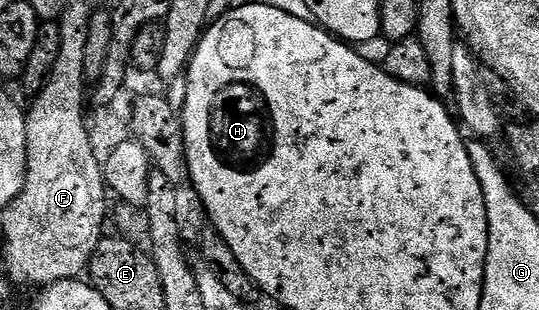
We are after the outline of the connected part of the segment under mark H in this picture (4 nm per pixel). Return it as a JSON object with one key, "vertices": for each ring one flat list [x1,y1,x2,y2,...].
{"vertices":[[232,81,223,83,223,87,219,87,219,91,215,91,207,110,207,144,211,147,211,155,215,155,215,163,219,163,219,167,223,167,223,171,231,171,234,175,259,175,259,171,264,171,266,167,271,167,271,163,275,163,275,151,279,151,279,123,275,123,275,107,271,107,271,99,267,99,267,91,263,91,263,87,259,87,259,83]]}

